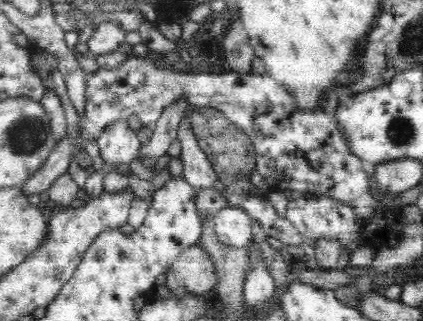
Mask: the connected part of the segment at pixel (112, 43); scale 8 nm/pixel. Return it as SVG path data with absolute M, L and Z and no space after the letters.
M103 22L96 26L93 35L87 41L88 55L109 54L125 47L125 34L120 22Z

